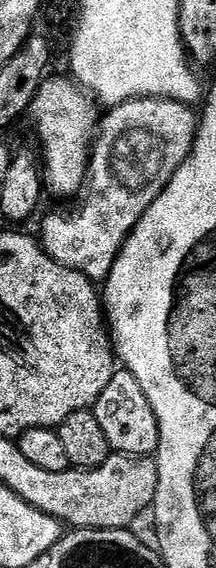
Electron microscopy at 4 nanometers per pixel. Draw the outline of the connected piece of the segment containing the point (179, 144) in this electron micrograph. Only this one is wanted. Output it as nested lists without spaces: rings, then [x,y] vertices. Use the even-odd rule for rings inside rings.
[[[136,97],[107,110],[98,121],[98,132],[90,146],[90,160],[86,170],[84,188],[76,206],[69,213],[52,213],[40,225],[38,241],[44,252],[58,263],[81,273],[93,283],[108,280],[112,262],[132,232],[138,219],[150,207],[150,203],[168,186],[170,179],[182,167],[192,150],[198,128],[198,113],[193,106],[183,105],[165,97]]]

